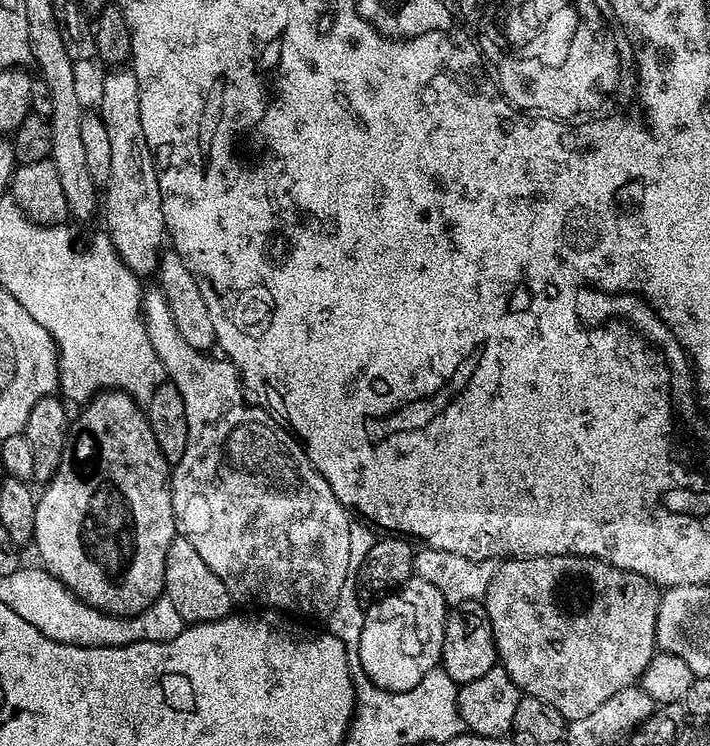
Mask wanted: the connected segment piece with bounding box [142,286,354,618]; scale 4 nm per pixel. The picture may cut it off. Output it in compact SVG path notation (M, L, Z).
M152 286L149 292L147 289L143 293L142 311L150 346L154 346L154 354L158 354L158 358L162 362L165 377L171 384L178 386L178 394L182 394L182 403L186 406L186 426L188 427L186 454L182 454L182 458L170 472L172 505L176 515L177 533L187 538L190 546L194 546L194 550L198 550L202 562L206 562L206 566L210 566L210 570L214 570L214 574L218 574L218 578L222 578L222 586L226 586L233 601L253 600L254 603L260 604L256 606L267 606L269 609L279 610L284 614L295 614L297 617L328 617L338 602L338 594L342 590L342 586L349 583L348 571L353 571L354 568L350 562L350 526L353 521L350 519L348 509L342 506L342 502L338 502L334 490L330 490L326 478L322 478L322 474L310 462L303 444L296 439L295 435L279 419L276 421L267 412L267 410L269 411L267 407L264 407L265 409L255 408L254 405L248 404L247 398L244 397L246 388L242 383L242 377L231 360L227 358L215 360L208 352L199 352L194 350L194 346L186 346L182 334L178 334L178 326L174 326L174 314L170 314L170 304L166 302L163 290L158 286Z

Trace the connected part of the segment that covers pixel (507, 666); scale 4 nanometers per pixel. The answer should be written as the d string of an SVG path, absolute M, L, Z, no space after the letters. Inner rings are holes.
M522 556L519 558L509 558L503 562L497 563L496 573L490 582L490 586L486 590L482 603L486 606L486 614L490 614L490 626L494 630L494 642L496 643L496 655L498 657L499 667L506 670L506 674L510 674L513 682L520 687L521 693L534 698L542 698L542 702L550 702L550 706L554 706L554 710L558 710L558 714L564 716L565 721L580 720L587 721L590 714L594 714L594 710L598 710L598 706L602 706L602 702L606 702L606 698L611 698L613 694L618 694L618 690L626 690L633 687L639 681L640 675L646 670L646 666L650 662L650 658L656 655L658 649L656 647L656 627L658 626L658 608L660 606L661 589L652 581L647 580L642 574L634 574L630 570L622 570L618 566L614 566L610 562L602 562L593 556Z

